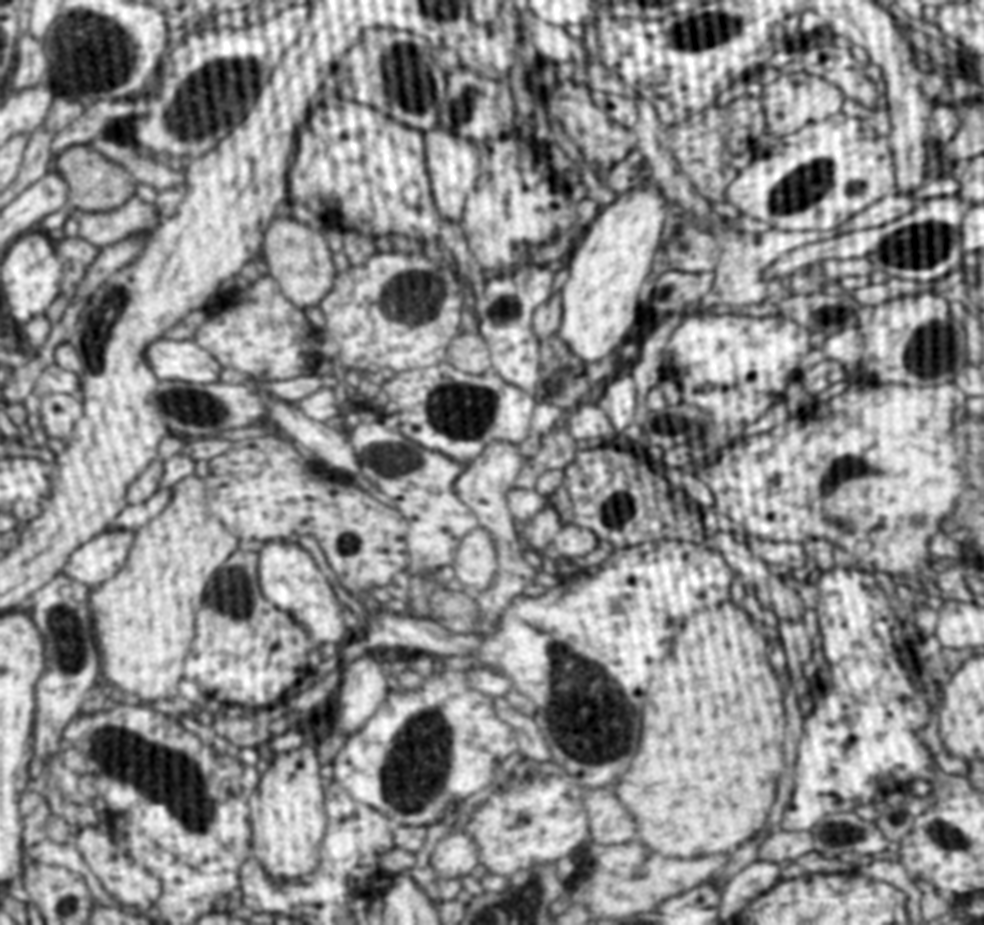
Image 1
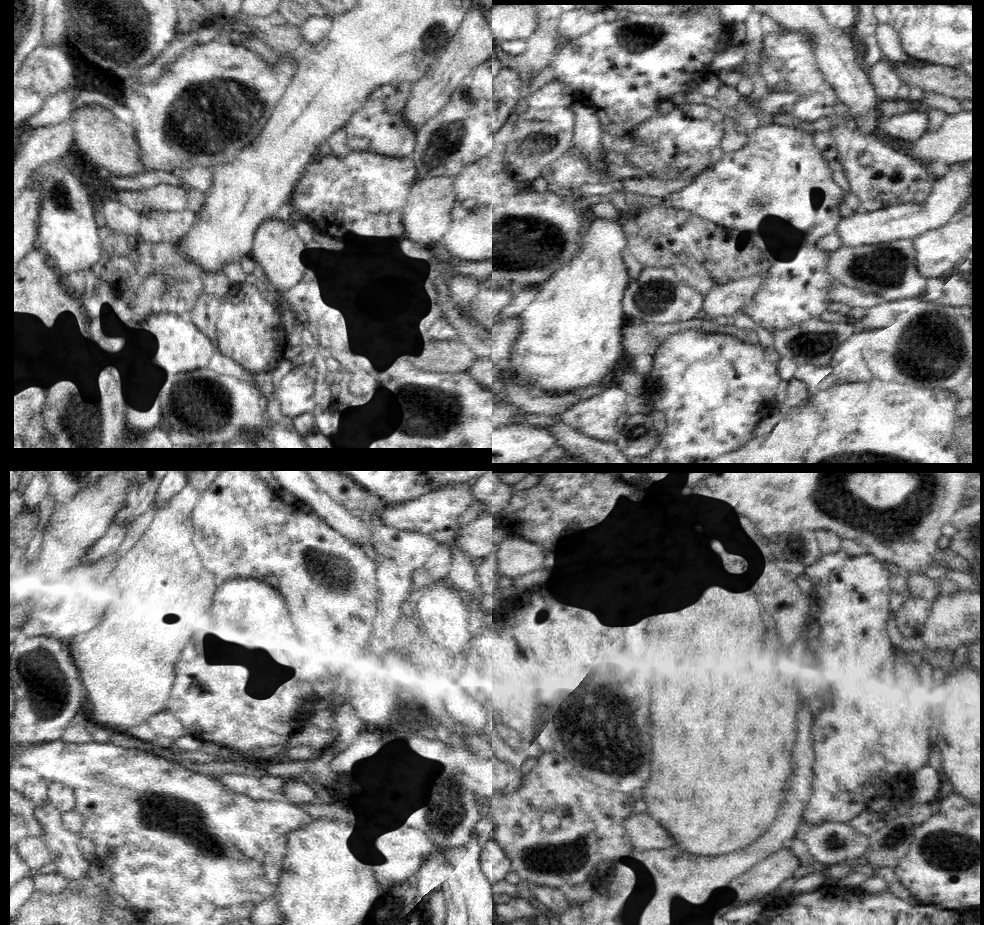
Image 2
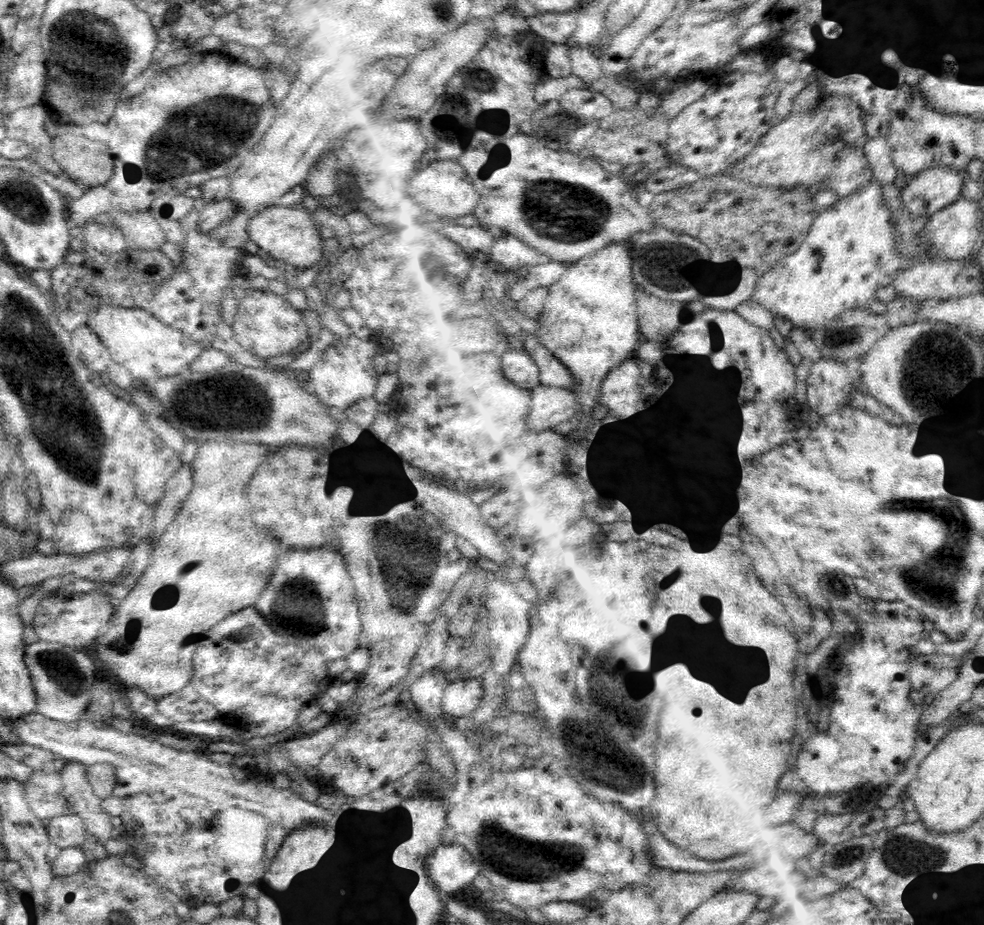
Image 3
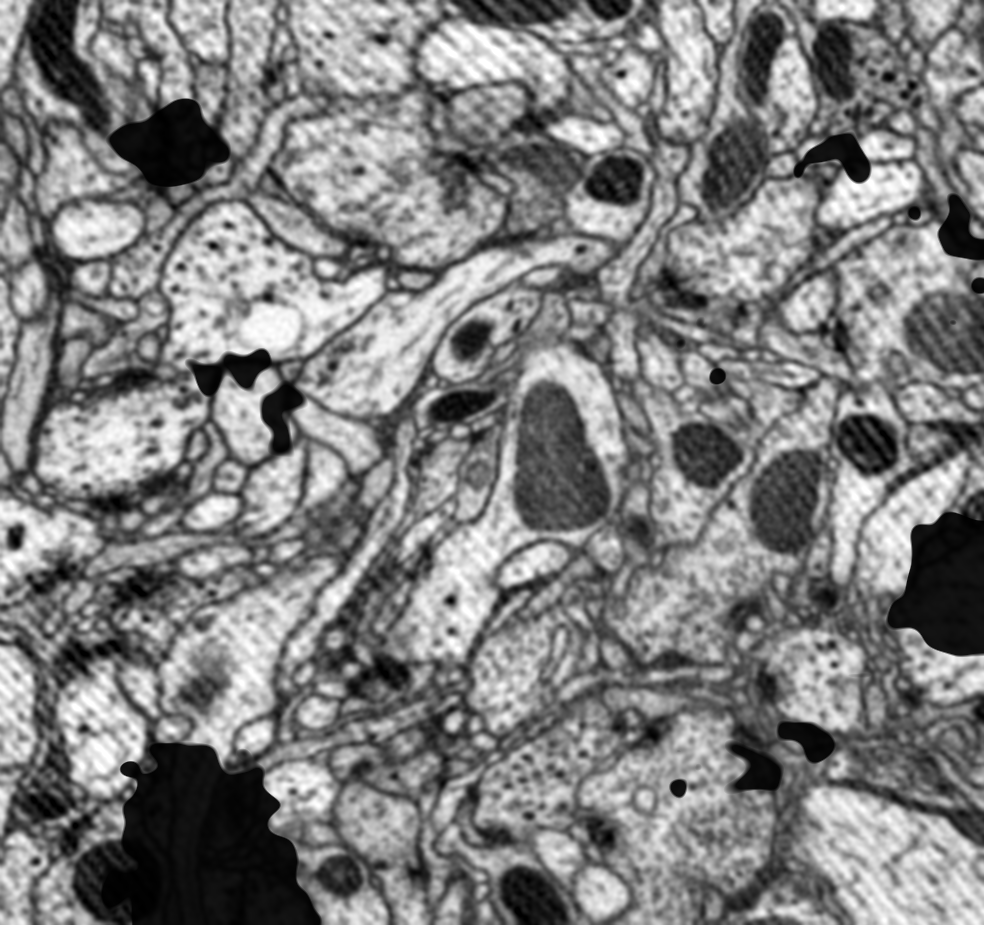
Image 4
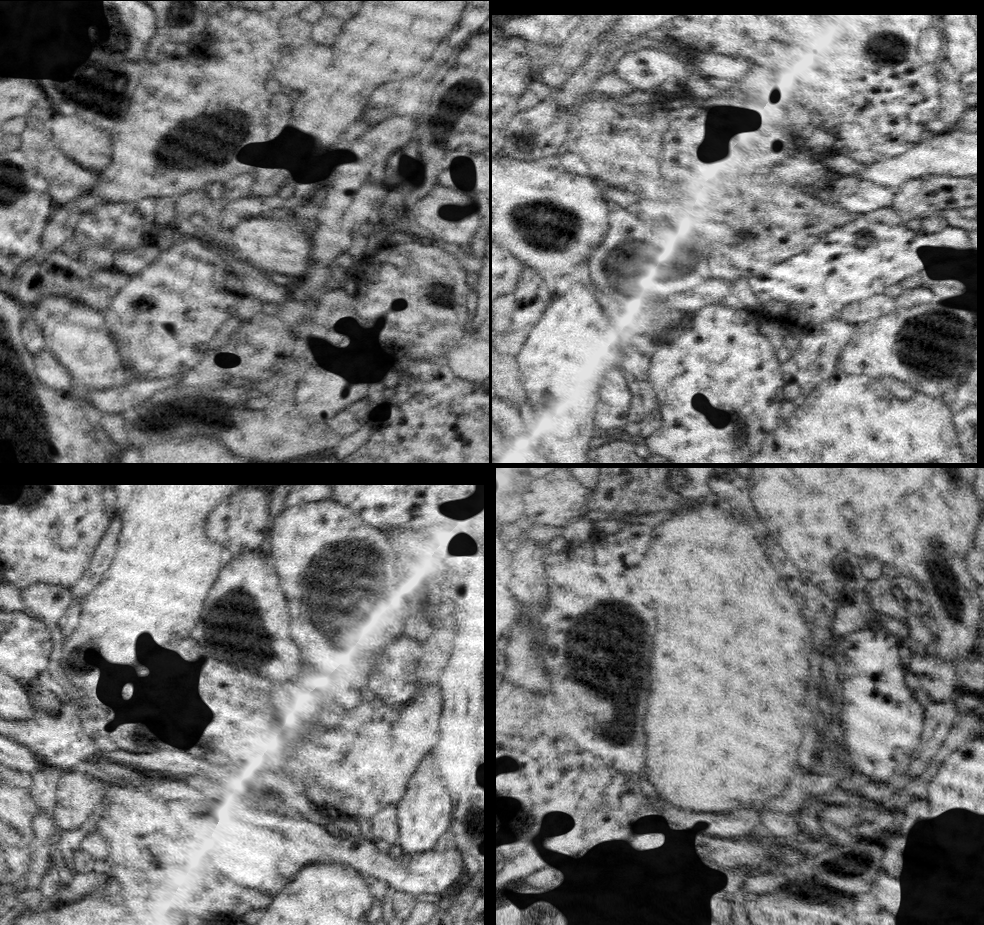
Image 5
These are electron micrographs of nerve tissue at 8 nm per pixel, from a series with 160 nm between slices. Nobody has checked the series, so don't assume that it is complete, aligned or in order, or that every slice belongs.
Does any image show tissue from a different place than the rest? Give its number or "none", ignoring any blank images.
4

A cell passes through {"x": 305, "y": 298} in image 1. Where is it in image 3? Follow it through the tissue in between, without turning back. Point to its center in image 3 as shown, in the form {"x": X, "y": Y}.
{"x": 288, "y": 235}

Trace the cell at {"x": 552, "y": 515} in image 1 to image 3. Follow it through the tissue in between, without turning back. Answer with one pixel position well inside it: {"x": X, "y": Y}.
{"x": 544, "y": 569}

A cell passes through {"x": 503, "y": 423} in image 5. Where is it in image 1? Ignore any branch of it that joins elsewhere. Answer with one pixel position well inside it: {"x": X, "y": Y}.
{"x": 506, "y": 311}

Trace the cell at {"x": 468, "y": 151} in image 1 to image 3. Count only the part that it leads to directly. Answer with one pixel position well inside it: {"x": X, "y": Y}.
{"x": 442, "y": 187}

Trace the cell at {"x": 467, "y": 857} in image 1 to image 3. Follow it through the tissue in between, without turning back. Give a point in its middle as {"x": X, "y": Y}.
{"x": 450, "y": 868}

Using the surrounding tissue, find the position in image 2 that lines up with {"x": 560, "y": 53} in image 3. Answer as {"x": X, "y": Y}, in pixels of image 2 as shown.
{"x": 515, "y": 76}

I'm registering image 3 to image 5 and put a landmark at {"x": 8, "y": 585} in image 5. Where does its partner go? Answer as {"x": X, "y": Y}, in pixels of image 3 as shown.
{"x": 61, "y": 560}

